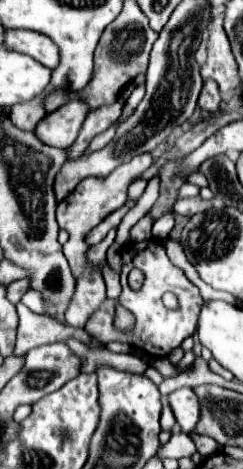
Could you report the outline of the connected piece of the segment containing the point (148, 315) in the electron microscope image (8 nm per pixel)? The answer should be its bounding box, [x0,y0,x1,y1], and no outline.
[86,239,204,357]

